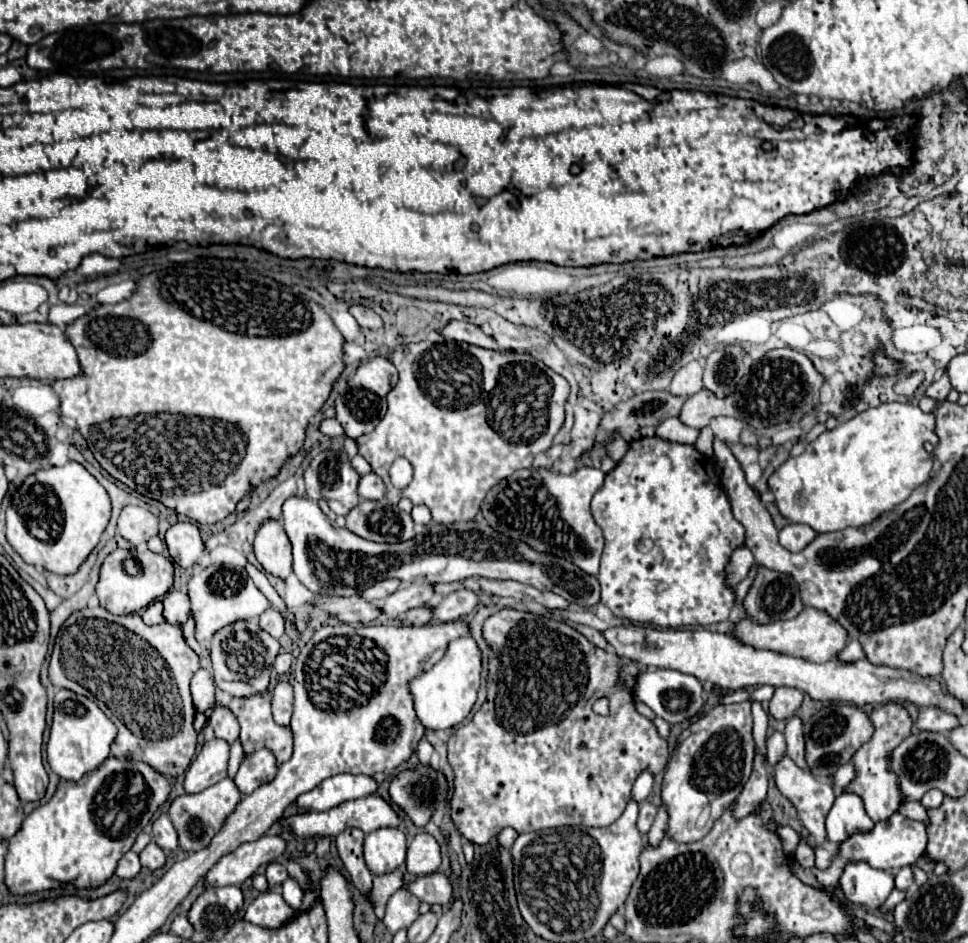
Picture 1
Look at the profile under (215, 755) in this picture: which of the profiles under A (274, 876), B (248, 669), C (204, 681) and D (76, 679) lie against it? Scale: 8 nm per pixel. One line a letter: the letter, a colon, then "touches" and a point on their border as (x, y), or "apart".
A: apart
B: apart
C: apart
D: touches (188, 767)

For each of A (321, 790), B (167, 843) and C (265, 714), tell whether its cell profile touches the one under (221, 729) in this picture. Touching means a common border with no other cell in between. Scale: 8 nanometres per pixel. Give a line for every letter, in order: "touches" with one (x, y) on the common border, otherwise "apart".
A: apart
B: apart
C: touches (235, 719)

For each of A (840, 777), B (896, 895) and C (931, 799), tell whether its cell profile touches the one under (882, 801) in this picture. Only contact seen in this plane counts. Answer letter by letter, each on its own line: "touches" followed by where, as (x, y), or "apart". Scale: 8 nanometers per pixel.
A: touches (854, 774)
B: apart
C: apart

